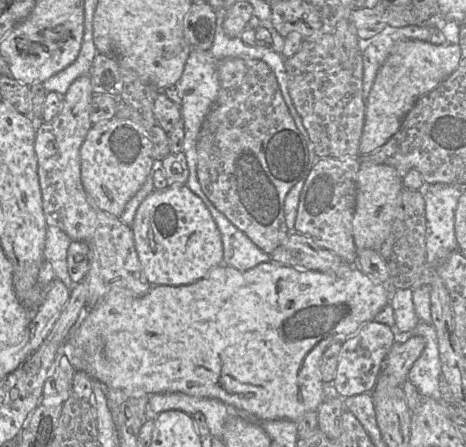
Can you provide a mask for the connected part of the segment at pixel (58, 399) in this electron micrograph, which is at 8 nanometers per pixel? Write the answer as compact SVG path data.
M64 346L58 348L50 374L45 380L41 397L44 406L63 405L72 393L73 374L76 369L64 353Z

